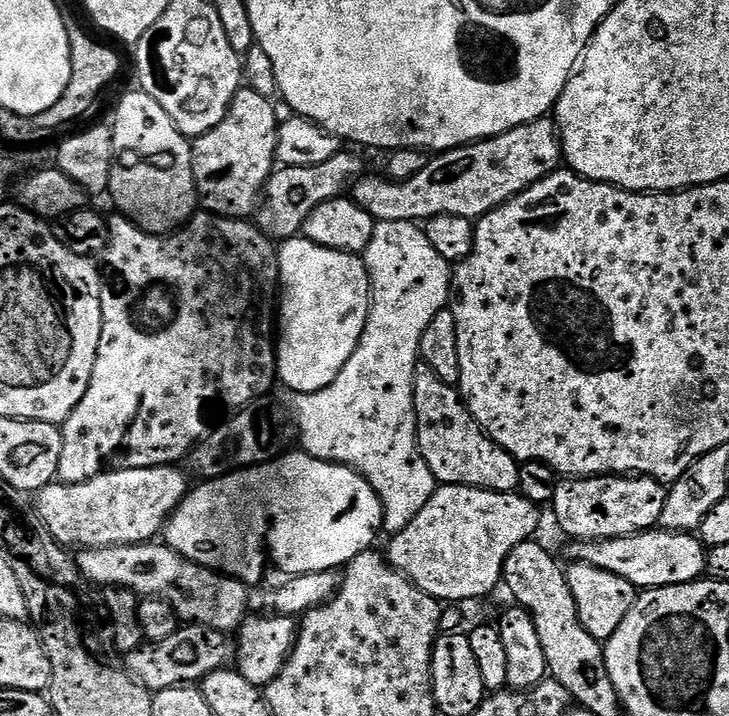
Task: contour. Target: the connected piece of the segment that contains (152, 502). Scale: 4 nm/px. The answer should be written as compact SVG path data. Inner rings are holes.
M170 464L153 468L117 467L81 484L53 482L40 489L34 511L57 544L69 549L146 544L163 533L172 511L190 491L190 483L178 469Z

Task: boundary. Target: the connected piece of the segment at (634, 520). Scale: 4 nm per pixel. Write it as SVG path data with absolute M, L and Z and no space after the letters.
M582 476L564 478L557 483L550 511L556 515L556 524L569 537L569 541L577 540L609 540L622 538L639 532L651 532L662 518L662 506L666 506L668 488L652 476Z

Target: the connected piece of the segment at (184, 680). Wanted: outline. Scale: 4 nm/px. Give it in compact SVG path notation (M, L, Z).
M180 626L170 638L145 642L138 650L127 653L126 670L136 683L155 694L171 688L195 685L214 674L219 668L227 668L234 660L234 644L225 633L214 628Z

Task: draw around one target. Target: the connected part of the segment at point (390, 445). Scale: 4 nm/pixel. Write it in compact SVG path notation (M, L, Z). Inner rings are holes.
M411 220L379 221L374 238L370 238L368 247L362 253L362 259L372 282L372 305L358 350L354 350L350 362L346 362L330 386L317 392L302 392L295 397L296 401L292 404L296 411L294 428L300 431L299 447L303 451L319 460L344 464L368 479L384 507L384 532L395 534L418 518L418 510L430 502L438 487L430 466L426 466L426 458L422 458L416 437L414 378L420 360L422 334L426 334L426 326L434 322L434 314L449 307L453 269L449 261L444 260L442 254L438 254L438 250L430 244L423 227Z

